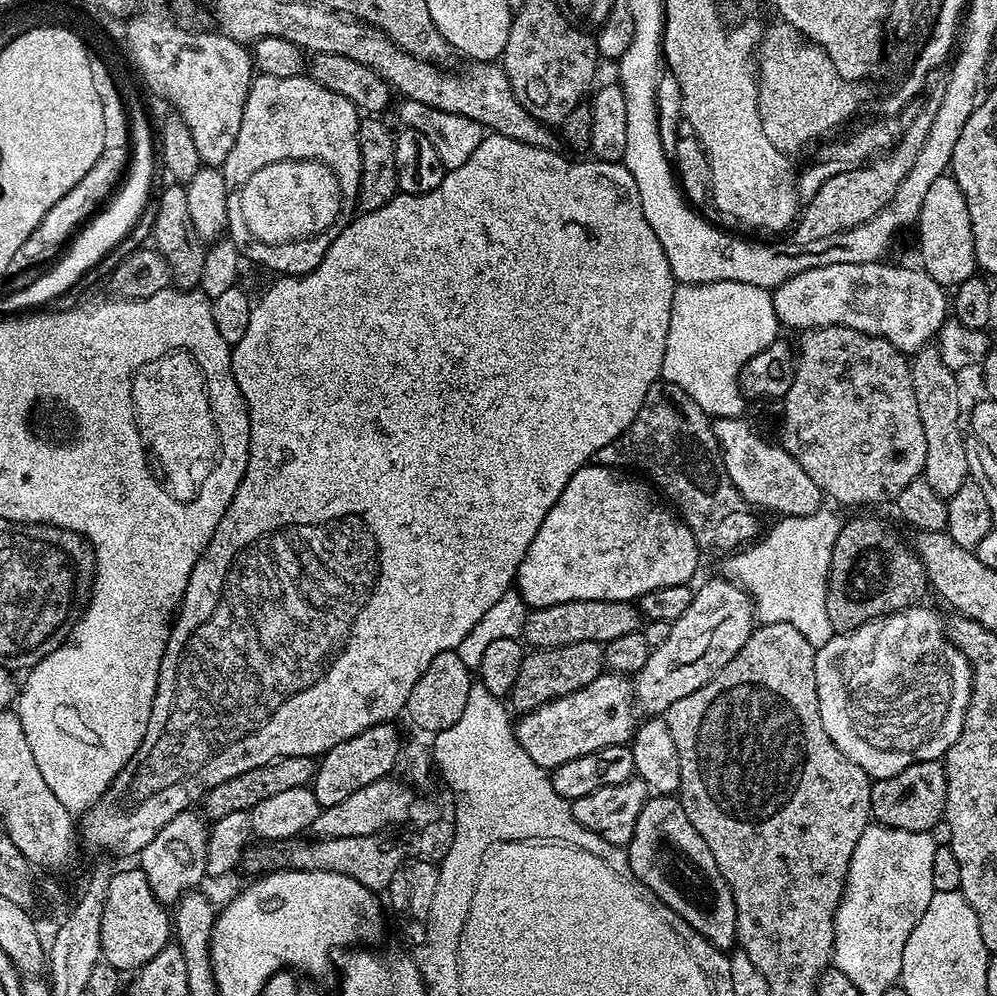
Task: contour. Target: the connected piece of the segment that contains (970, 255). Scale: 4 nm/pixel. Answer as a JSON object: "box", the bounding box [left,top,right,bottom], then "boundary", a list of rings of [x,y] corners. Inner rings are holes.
{"box":[916,174,977,290],"boundary":[[[950,174],[934,178],[925,195],[916,223],[921,271],[946,290],[955,288],[977,273],[973,246],[973,226],[961,187]]]}

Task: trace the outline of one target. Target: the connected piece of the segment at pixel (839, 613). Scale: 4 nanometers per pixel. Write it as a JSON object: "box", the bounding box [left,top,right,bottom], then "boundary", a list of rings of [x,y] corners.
{"box":[826,516,930,634],"boundary":[[[856,516],[853,520],[845,519],[841,526],[841,532],[838,534],[838,540],[834,543],[833,557],[830,558],[830,568],[828,576],[828,589],[826,590],[826,611],[830,616],[830,624],[836,634],[841,632],[849,632],[858,626],[862,626],[871,620],[877,620],[880,616],[889,616],[892,612],[902,612],[905,608],[911,608],[917,603],[916,600],[925,591],[929,591],[930,585],[928,582],[928,575],[922,566],[919,556],[916,555],[915,547],[910,546],[904,540],[899,540],[896,537],[896,532],[884,520],[879,520],[876,516]]]}

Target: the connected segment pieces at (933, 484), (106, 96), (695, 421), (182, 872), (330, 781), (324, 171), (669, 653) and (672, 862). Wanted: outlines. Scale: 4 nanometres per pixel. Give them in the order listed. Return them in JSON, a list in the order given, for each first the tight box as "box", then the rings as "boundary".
[{"box":[910,346,969,498],"boundary":[[[925,346],[920,349],[919,352],[915,353],[911,357],[910,367],[912,369],[912,381],[914,382],[914,398],[918,398],[918,414],[922,417],[922,430],[926,430],[926,462],[924,463],[924,470],[922,473],[922,479],[926,482],[930,482],[930,490],[934,490],[934,494],[943,496],[945,498],[958,494],[958,486],[962,486],[965,480],[969,479],[968,475],[968,450],[969,445],[964,444],[964,436],[960,433],[960,424],[962,420],[962,412],[960,416],[960,396],[956,391],[959,390],[960,384],[956,381],[958,378],[957,373],[953,371],[950,366],[946,366],[946,362],[940,357],[940,352],[936,346]]]},{"box":[14,54,130,269],"boundary":[[[94,54],[90,61],[92,69],[89,70],[89,74],[96,80],[96,88],[99,89],[100,96],[103,96],[108,149],[100,157],[96,167],[92,168],[92,172],[86,173],[86,178],[82,178],[82,182],[78,182],[78,186],[74,186],[74,190],[70,190],[70,194],[58,198],[58,202],[54,202],[54,206],[50,206],[46,218],[42,218],[42,222],[38,222],[34,234],[30,234],[30,238],[26,238],[26,242],[22,242],[18,254],[14,254],[14,265],[17,269],[28,268],[31,264],[40,264],[43,260],[51,261],[69,243],[73,233],[113,195],[114,189],[121,183],[130,163],[130,136],[124,133],[123,126],[126,123],[120,116],[116,93],[111,89],[108,73],[99,68],[99,64],[96,64]]]},{"box":[595,382,762,554],"boundary":[[[667,382],[650,386],[628,431],[623,432],[619,440],[602,446],[602,450],[595,454],[595,463],[604,468],[619,469],[621,446],[657,489],[664,488],[671,507],[690,534],[694,534],[701,553],[731,554],[741,546],[752,544],[761,535],[762,527],[756,517],[759,515],[747,500],[740,497],[740,491],[730,482],[724,464],[718,458],[710,417],[694,398],[690,398],[690,394],[678,390],[678,386]]]},{"box":[138,811,210,906],"boundary":[[[199,811],[179,812],[158,834],[138,853],[138,867],[146,874],[154,898],[165,906],[175,905],[190,891],[199,889],[206,880],[206,846],[210,824]]]},{"box":[310,722,402,808],"boundary":[[[392,722],[370,726],[354,738],[346,738],[346,742],[338,742],[338,746],[334,746],[319,757],[316,777],[310,787],[314,798],[318,798],[321,808],[338,806],[338,802],[350,798],[354,790],[362,790],[362,786],[370,786],[370,782],[385,779],[397,767],[396,759],[399,758],[402,738],[396,726]]]},{"box":[239,158,344,245],"boundary":[[[289,158],[274,163],[268,163],[266,166],[262,167],[262,169],[251,172],[245,177],[245,180],[241,183],[239,193],[240,201],[242,202],[242,210],[240,213],[242,214],[242,218],[246,221],[248,232],[256,240],[271,245],[286,244],[287,242],[295,242],[295,240],[314,238],[321,232],[329,231],[334,226],[332,224],[337,220],[340,214],[341,206],[344,206],[344,199],[341,194],[340,183],[337,180],[337,176],[323,163],[311,158]]]},{"box":[634,579,754,713],"boundary":[[[717,579],[708,580],[693,591],[686,614],[672,624],[670,638],[652,650],[646,666],[636,673],[634,700],[641,713],[667,712],[678,698],[686,698],[686,694],[694,694],[694,690],[706,686],[706,682],[710,682],[710,678],[746,646],[746,638],[750,638],[754,627],[752,599],[734,581]]]},{"box":[626,795,737,950],"boundary":[[[653,795],[645,802],[642,814],[638,814],[638,822],[634,822],[634,834],[626,851],[636,880],[666,902],[674,914],[686,918],[706,942],[725,950],[737,947],[734,894],[730,894],[730,886],[726,878],[722,878],[714,854],[710,854],[710,846],[706,846],[702,834],[694,830],[675,795]]]}]

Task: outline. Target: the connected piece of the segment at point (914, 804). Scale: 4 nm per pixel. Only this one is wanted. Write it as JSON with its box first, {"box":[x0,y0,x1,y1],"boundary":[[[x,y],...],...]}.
{"box":[872,760,946,832],"boundary":[[[940,760],[911,764],[906,770],[872,785],[872,820],[887,828],[930,832],[935,823],[944,819],[945,806],[946,774]]]}

